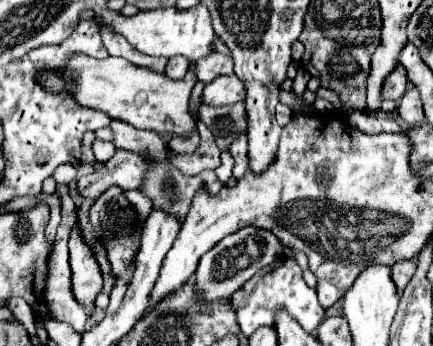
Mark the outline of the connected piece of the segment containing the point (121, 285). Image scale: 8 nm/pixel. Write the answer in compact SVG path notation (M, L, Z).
M117 279L117 283L115 283L115 287L113 287L113 291L111 291L111 303L109 303L109 309L107 309L107 313L113 313L119 305L121 305L121 299L123 299L123 295L125 295L125 291L127 291L127 285L129 285L129 281L125 281L125 279Z

